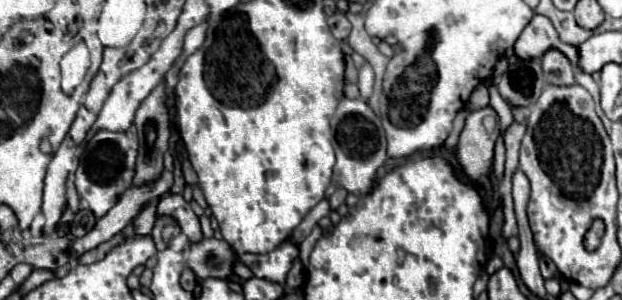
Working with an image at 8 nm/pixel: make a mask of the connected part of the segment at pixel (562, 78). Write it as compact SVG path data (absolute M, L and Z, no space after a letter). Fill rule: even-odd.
M556 49L548 51L542 57L542 71L552 85L574 85L574 67L572 63Z

